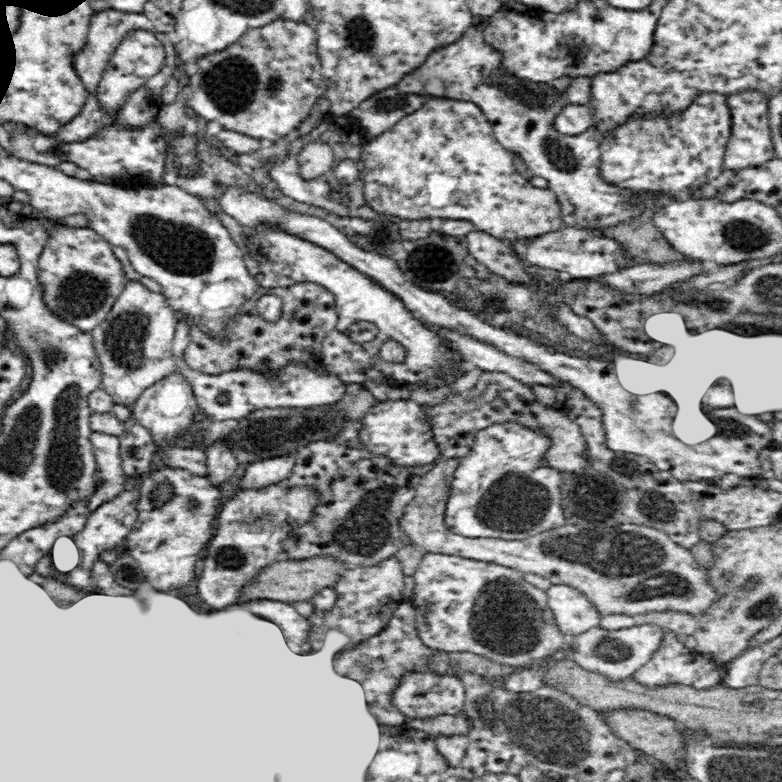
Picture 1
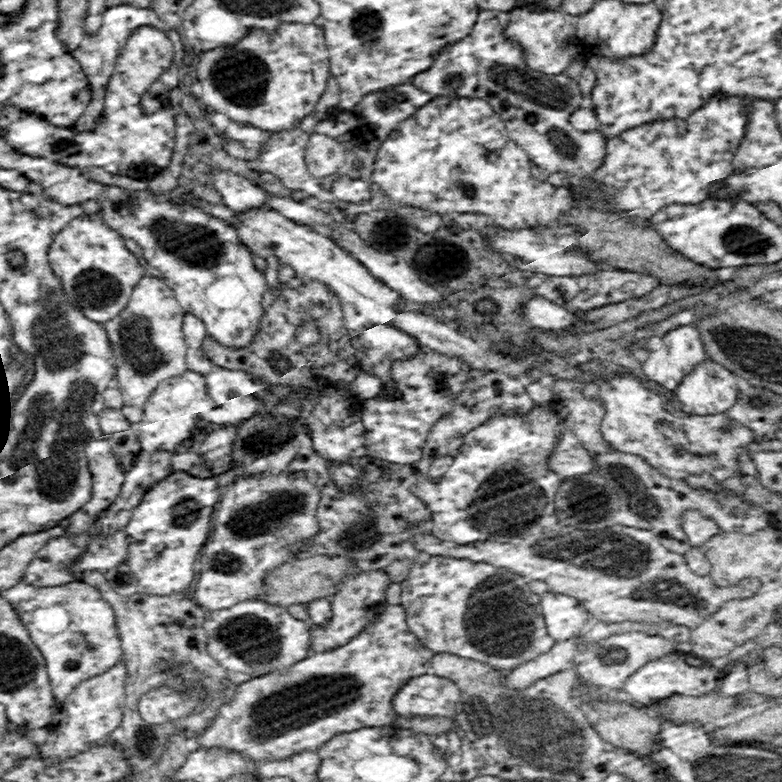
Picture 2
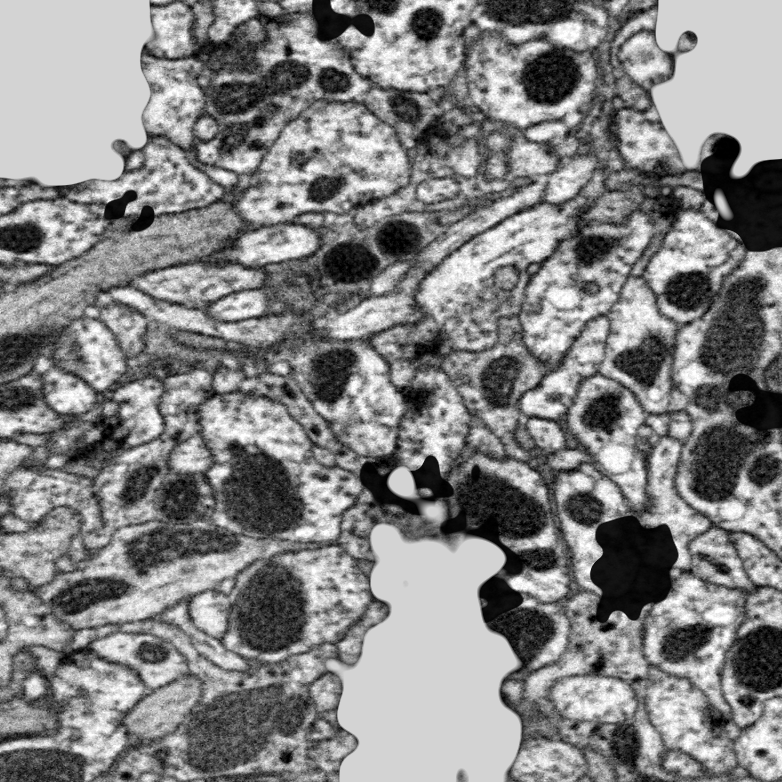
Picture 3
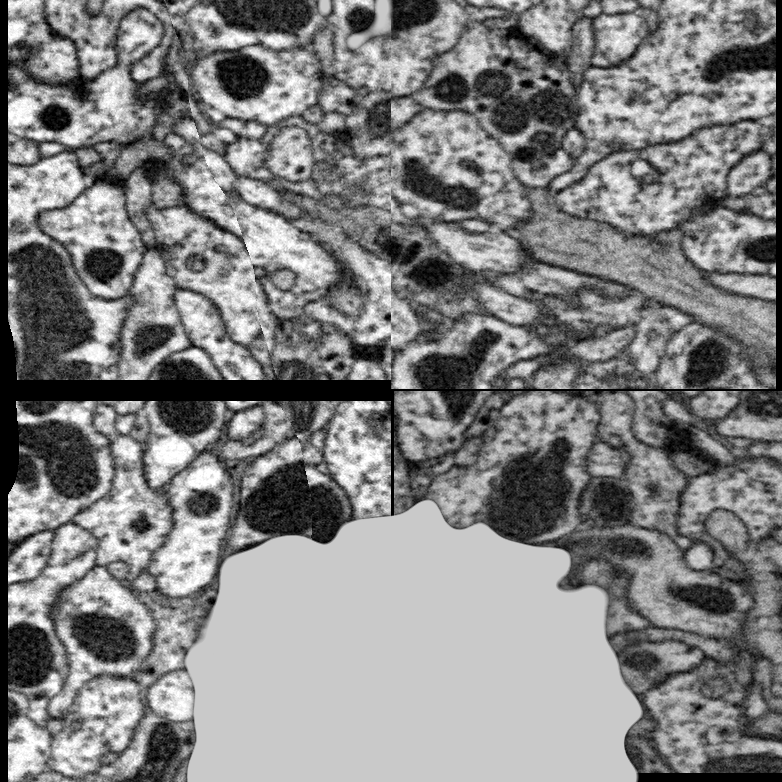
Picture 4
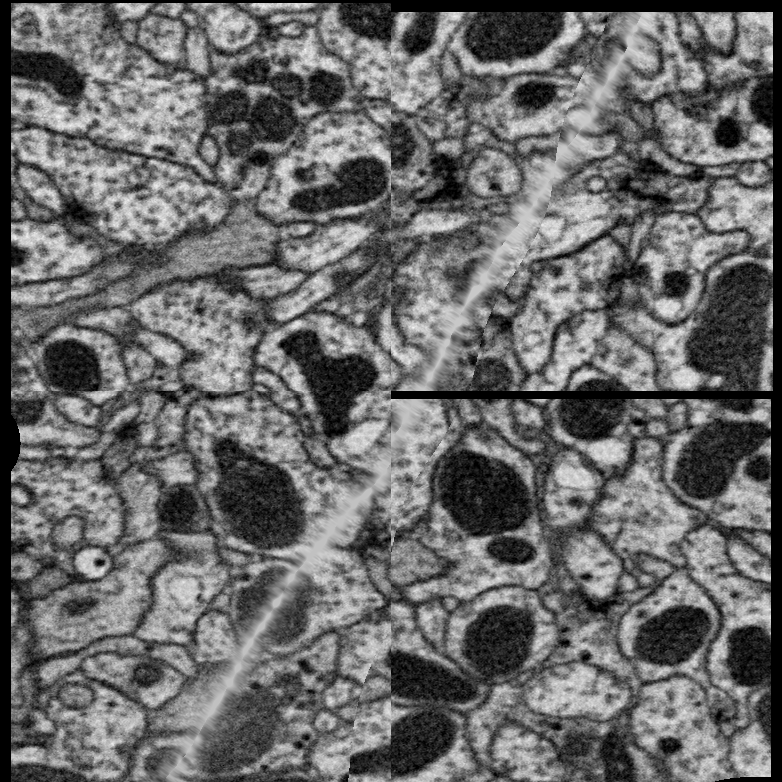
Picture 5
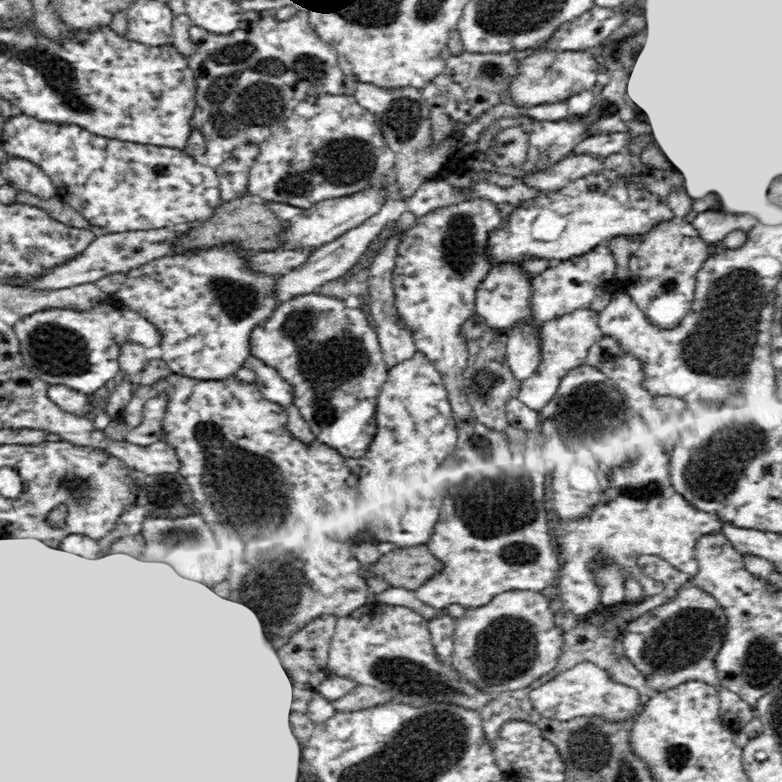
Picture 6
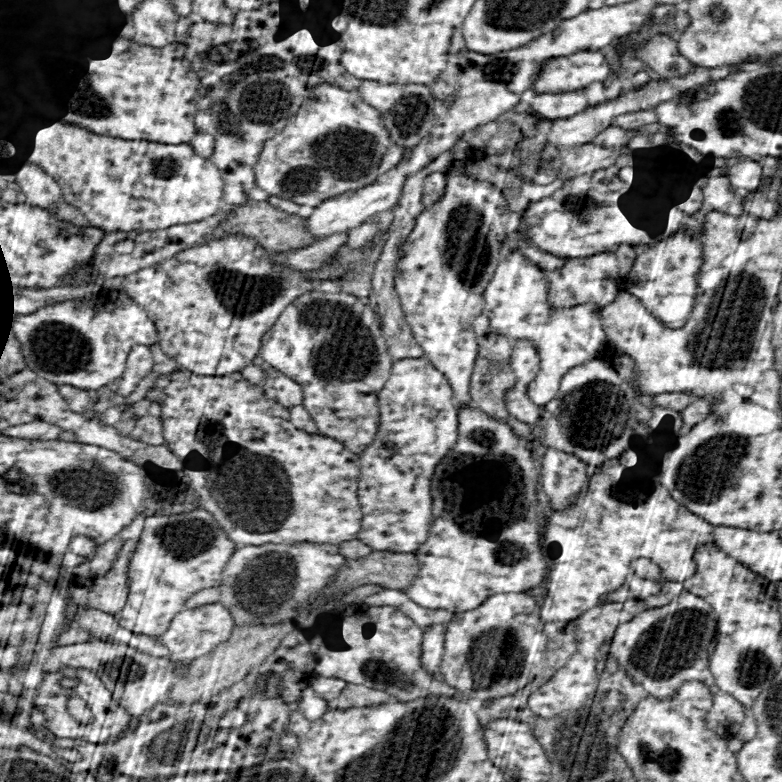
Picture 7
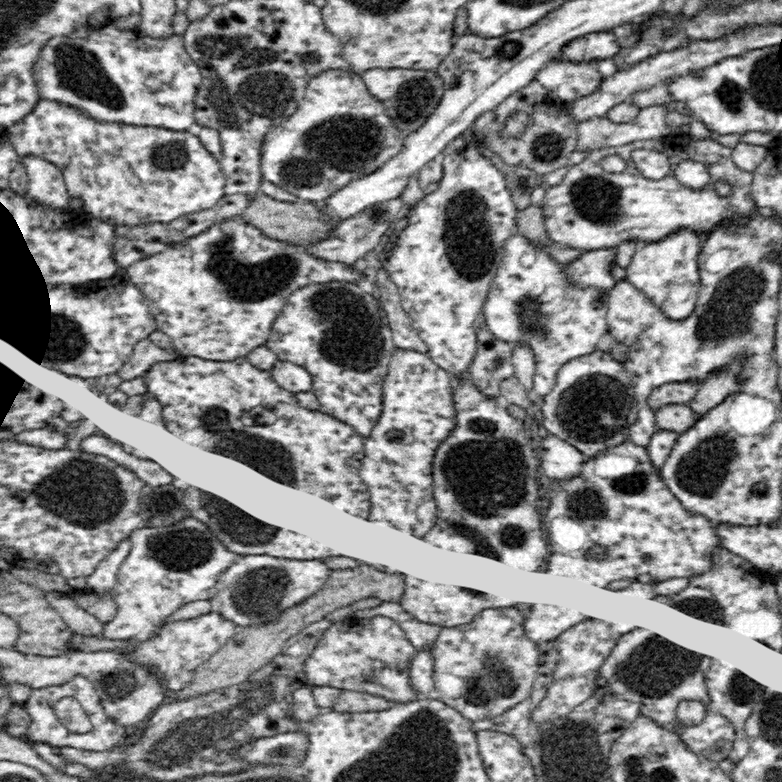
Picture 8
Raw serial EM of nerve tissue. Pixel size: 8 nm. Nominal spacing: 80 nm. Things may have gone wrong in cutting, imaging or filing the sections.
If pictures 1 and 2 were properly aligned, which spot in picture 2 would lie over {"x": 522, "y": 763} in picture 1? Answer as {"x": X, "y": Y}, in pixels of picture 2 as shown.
{"x": 513, "y": 767}

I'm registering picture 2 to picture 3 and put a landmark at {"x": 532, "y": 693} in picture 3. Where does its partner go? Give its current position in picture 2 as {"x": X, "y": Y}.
{"x": 240, "y": 697}

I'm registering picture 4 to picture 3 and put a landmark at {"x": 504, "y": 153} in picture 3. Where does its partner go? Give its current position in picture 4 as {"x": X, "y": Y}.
{"x": 288, "y": 156}

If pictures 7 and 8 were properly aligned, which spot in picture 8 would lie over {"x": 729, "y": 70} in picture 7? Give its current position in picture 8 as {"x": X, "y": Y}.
{"x": 737, "y": 50}

